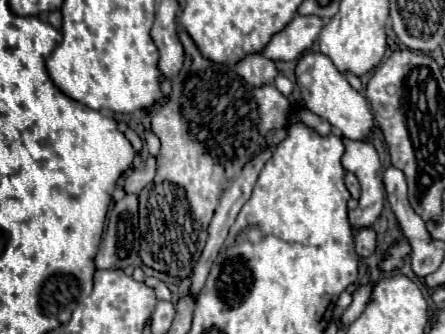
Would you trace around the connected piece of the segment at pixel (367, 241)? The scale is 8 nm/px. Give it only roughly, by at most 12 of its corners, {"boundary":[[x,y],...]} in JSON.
{"boundary":[[372,227],[360,229],[354,237],[358,255],[372,255],[376,233]]}

